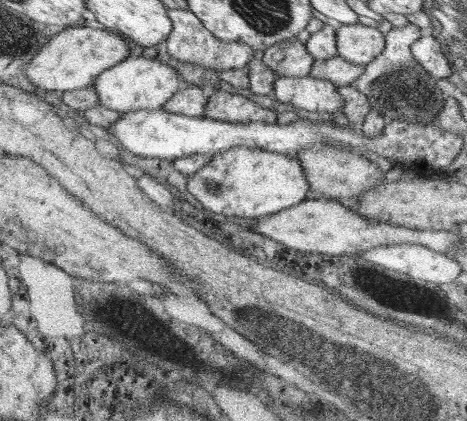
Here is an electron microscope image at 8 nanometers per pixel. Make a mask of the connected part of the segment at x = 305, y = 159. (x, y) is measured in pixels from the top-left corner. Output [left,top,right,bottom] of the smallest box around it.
[296,146,385,199]

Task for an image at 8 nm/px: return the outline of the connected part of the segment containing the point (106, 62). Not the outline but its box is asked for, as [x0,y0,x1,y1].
[26,26,128,93]

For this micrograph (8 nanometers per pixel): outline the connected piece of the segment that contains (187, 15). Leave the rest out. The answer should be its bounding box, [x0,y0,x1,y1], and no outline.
[166,10,254,72]

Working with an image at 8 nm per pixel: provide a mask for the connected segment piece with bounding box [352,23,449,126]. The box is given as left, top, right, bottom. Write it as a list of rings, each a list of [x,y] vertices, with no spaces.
[[[412,23],[393,28],[385,36],[384,50],[365,66],[364,74],[352,82],[352,86],[368,97],[372,109],[383,114],[386,122],[400,119],[409,123],[433,122],[439,126],[435,116],[449,96],[438,88],[438,79],[426,73],[414,59],[411,46],[421,37],[420,28]]]

